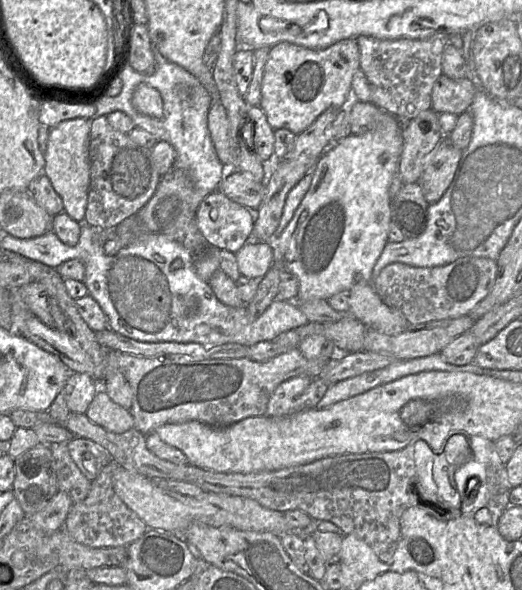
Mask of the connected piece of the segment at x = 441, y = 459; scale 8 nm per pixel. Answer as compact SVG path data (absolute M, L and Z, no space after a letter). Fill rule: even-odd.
M71 412L63 426L65 428L67 428L74 435L74 437L81 437L81 438L90 439L90 440L94 441L95 443L97 443L98 445L102 446L107 451L107 453L109 454L109 456L111 457L113 462L115 462L116 464L119 464L119 465L123 466L125 469L127 469L127 470L129 470L133 473L147 477L149 479L169 479L169 480L183 481L183 482L187 482L187 483L197 485L204 492L214 492L214 493L217 493L217 494L225 494L225 495L229 495L229 496L240 496L240 497L253 499L253 500L257 501L261 506L263 506L263 507L265 507L269 510L275 510L275 511L281 511L281 512L285 512L285 511L288 511L288 510L300 510L300 511L303 511L304 513L308 514L311 518L313 518L315 520L330 521L331 523L338 526L341 529L341 531L343 532L343 534L353 534L357 538L359 538L360 540L362 540L366 544L368 544L370 546L370 548L373 550L373 552L375 553L375 555L382 562L388 562L394 554L394 551L397 547L397 543L398 543L398 540L399 540L399 537L400 537L400 516L406 508L413 506L413 505L416 505L418 503L425 503L426 505L424 507L430 513L432 513L432 514L434 514L434 515L436 515L440 518L445 518L446 514L441 514L441 512L438 511L435 508L444 508L447 511L447 513L452 513L453 510L458 510L460 505L461 505L461 501L462 501L459 492L462 495L462 493L464 493L464 489L465 489L467 491L467 495L470 497L471 493L473 492L472 490L475 488L475 486L478 482L477 479L471 479L467 482L464 482L463 472L459 471L459 491L457 490L457 487L456 487L456 484L455 484L455 481L454 481L455 469L457 468L458 465L462 464L465 460L467 460L469 458L469 455L470 455L467 437L465 435L461 434L461 433L453 434L453 435L451 435L451 437L449 439L447 438L441 453L436 453L436 452L432 451L430 446L428 445L428 443L425 442L424 440L417 440L415 443L413 443L413 444L410 443L406 447L404 447L400 450L396 450L396 451L358 453L358 454L342 454L342 455L318 459L318 460L315 460L313 462L307 463L307 464L287 467L287 468L283 468L283 469L279 469L279 470L275 470L275 471L261 471L261 472L243 474L243 473L219 473L219 472L201 469L201 468L198 468L198 467L191 465L191 464L179 465L179 464L171 463L171 462L166 461L166 460L162 460L148 450L148 448L146 446L146 435L142 434L136 428L132 428L132 429L130 429L130 430L128 430L124 433L121 433L121 434L112 433L112 432L104 429L103 427L93 423L84 413L79 414L79 413L72 413ZM415 473L419 473L419 475L420 475L420 488L417 491L417 496L416 496L416 492L413 489L413 477L414 477Z

